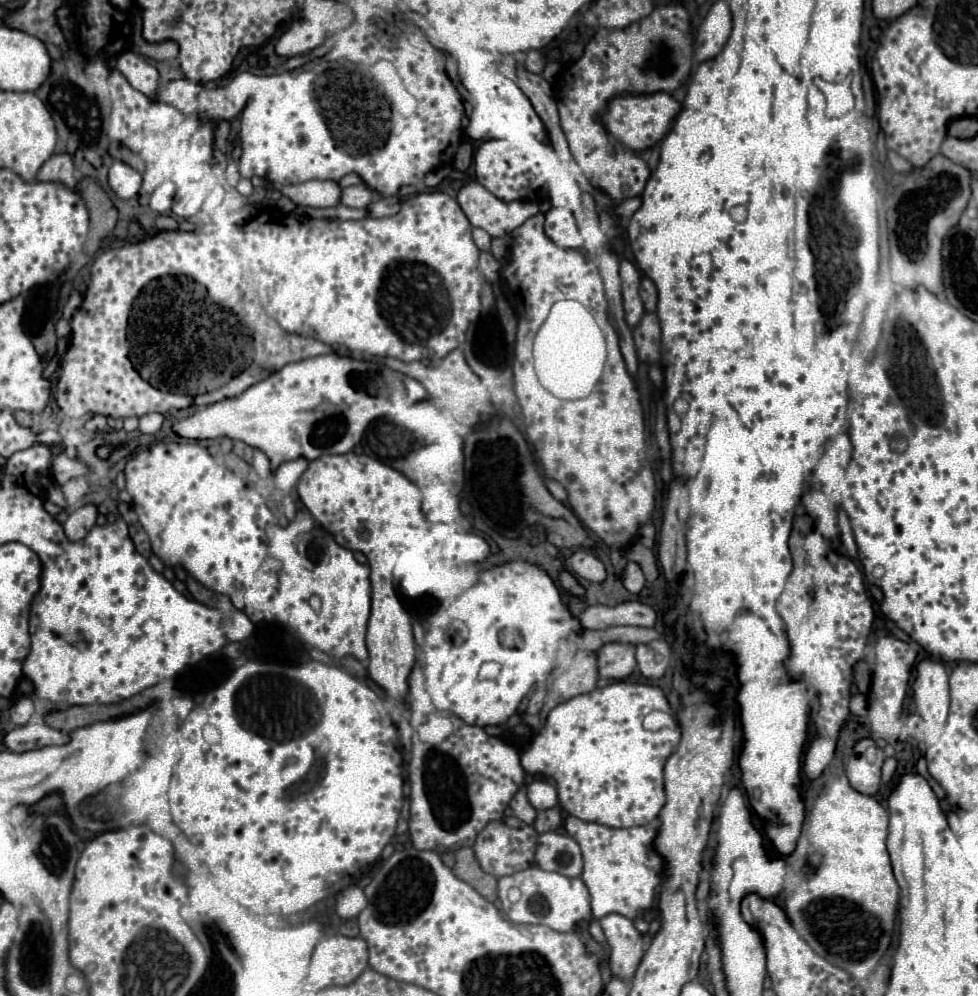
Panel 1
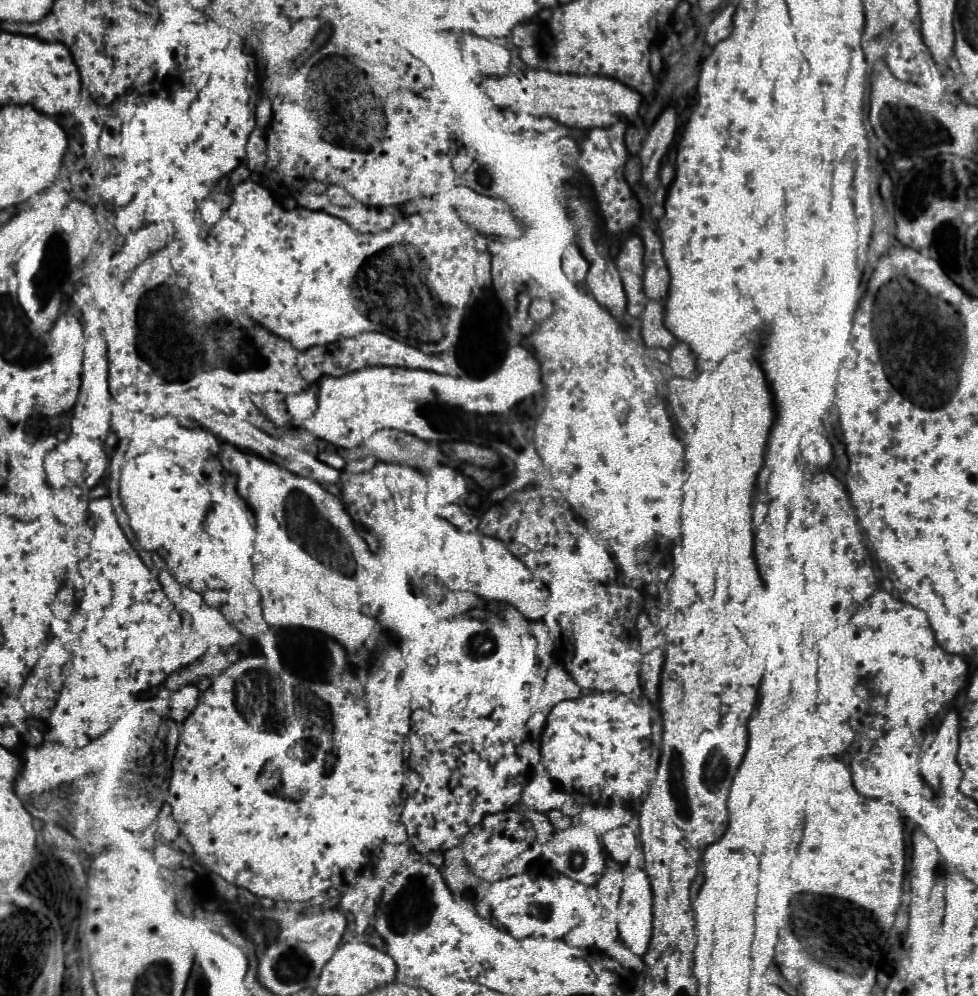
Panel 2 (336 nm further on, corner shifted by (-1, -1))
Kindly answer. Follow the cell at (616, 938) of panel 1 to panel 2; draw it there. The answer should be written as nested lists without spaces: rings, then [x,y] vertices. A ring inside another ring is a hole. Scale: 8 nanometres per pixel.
[[[612,867],[600,877],[596,889],[598,889],[598,895],[600,895],[598,897],[600,907],[604,911],[608,911],[608,913],[616,911],[618,901],[620,901],[622,883],[624,883],[624,869],[620,869],[620,867]]]

